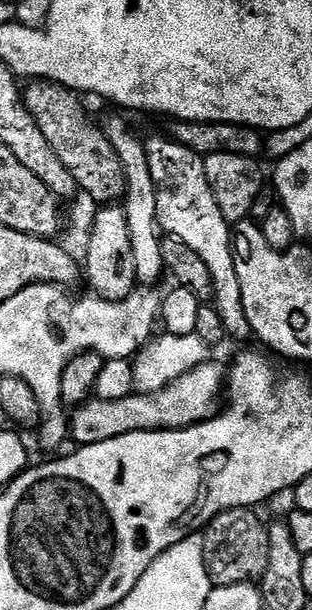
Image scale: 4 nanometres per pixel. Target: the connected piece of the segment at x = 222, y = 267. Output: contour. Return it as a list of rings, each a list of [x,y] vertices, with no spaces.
[[[156,135],[147,140],[150,173],[156,182],[158,193],[158,217],[156,222],[165,236],[186,241],[203,263],[210,269],[210,281],[214,281],[214,293],[211,302],[218,309],[218,317],[222,317],[222,325],[226,325],[229,336],[236,339],[253,338],[252,326],[246,317],[246,305],[242,305],[242,285],[238,282],[238,269],[234,265],[232,252],[233,228],[222,217],[222,209],[218,209],[218,201],[214,201],[214,193],[210,189],[208,174],[204,168],[204,160],[199,155],[190,153],[186,145],[177,143],[171,137]]]

